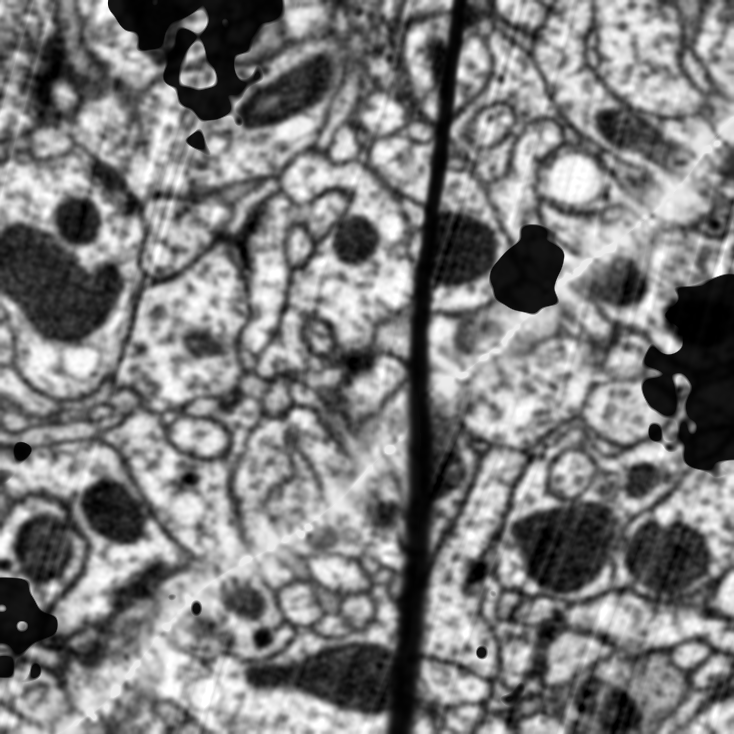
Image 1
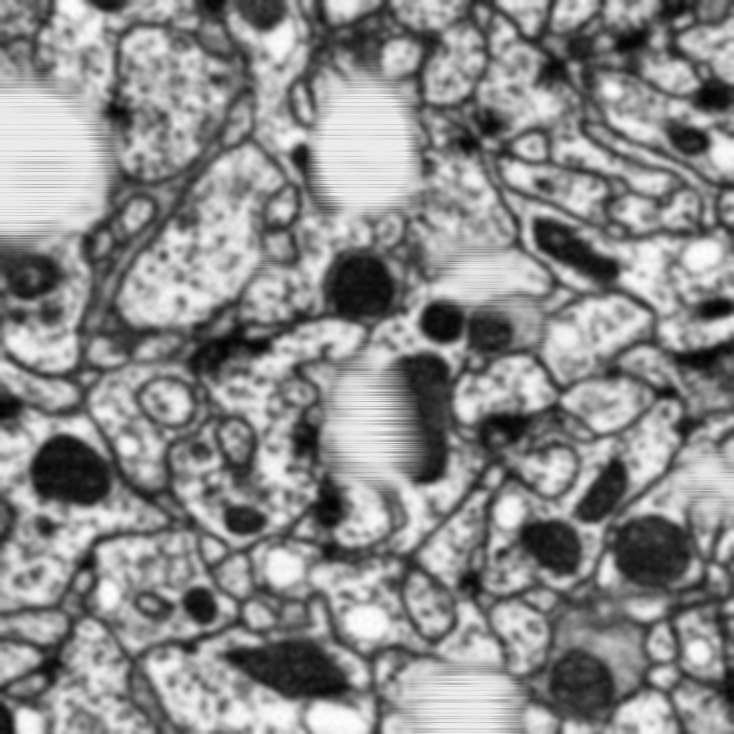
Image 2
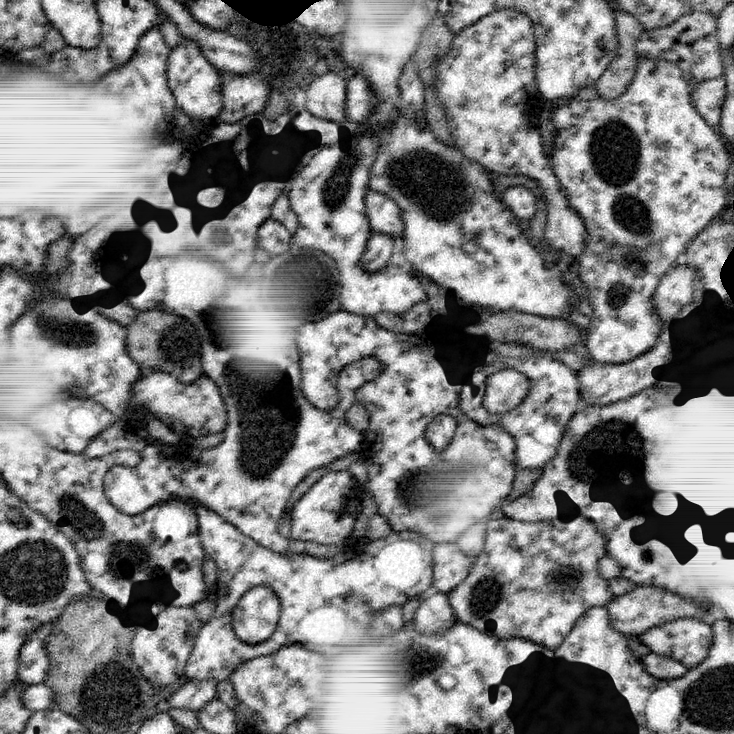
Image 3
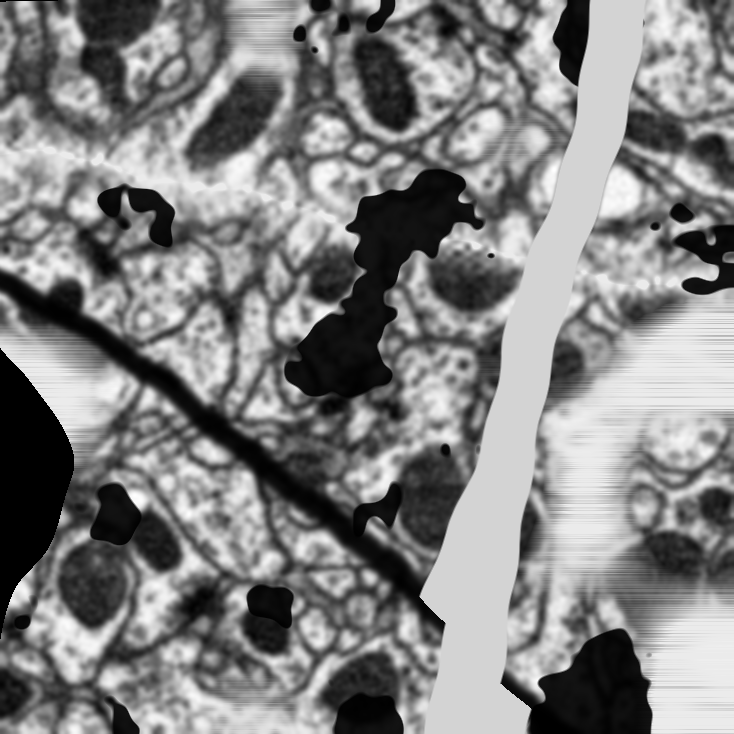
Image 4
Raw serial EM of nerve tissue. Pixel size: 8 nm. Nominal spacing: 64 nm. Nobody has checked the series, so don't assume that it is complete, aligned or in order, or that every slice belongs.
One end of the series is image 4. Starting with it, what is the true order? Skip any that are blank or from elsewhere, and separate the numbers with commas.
4, 1, 2, 3

